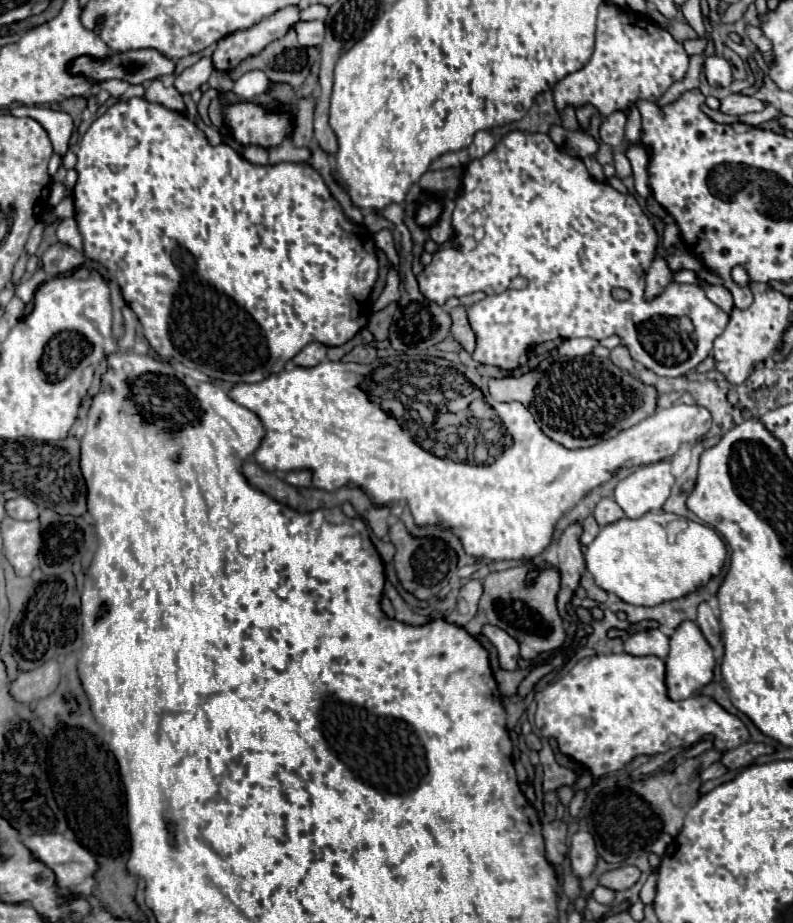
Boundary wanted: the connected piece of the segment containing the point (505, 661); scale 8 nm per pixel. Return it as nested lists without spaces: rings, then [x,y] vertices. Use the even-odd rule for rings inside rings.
[[[485,625],[483,627],[483,635],[497,647],[497,651],[499,651],[499,665],[503,669],[517,669],[519,643],[507,631],[501,631],[495,625]]]

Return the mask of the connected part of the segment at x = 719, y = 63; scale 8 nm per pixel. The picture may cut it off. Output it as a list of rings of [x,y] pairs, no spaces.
[[[713,55],[713,57],[705,59],[703,71],[707,75],[709,85],[713,85],[713,87],[729,87],[731,81],[733,81],[733,77],[731,77],[731,65],[723,57]]]

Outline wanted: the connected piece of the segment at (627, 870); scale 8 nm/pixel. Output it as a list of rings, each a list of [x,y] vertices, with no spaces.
[[[627,865],[627,867],[619,867],[619,869],[613,869],[613,871],[603,873],[603,875],[597,879],[597,883],[603,885],[603,887],[609,887],[609,889],[613,889],[613,891],[623,891],[623,889],[633,887],[633,885],[637,883],[639,875],[641,875],[641,871],[639,871],[637,867]]]

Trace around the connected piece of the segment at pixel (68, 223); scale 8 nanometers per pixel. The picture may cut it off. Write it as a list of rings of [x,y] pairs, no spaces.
[[[61,219],[59,225],[57,225],[57,231],[55,231],[57,239],[77,251],[83,249],[83,241],[81,241],[81,235],[79,235],[79,229],[77,229],[77,223],[75,219]]]

